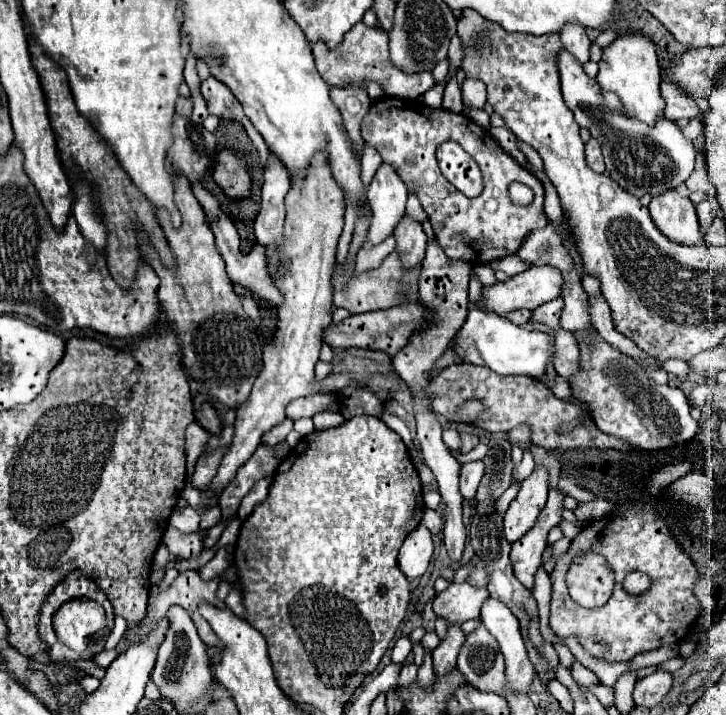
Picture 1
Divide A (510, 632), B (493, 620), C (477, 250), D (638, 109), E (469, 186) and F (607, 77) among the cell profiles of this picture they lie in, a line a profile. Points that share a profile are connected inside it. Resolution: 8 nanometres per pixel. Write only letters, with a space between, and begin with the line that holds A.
A B
C
D F
E

